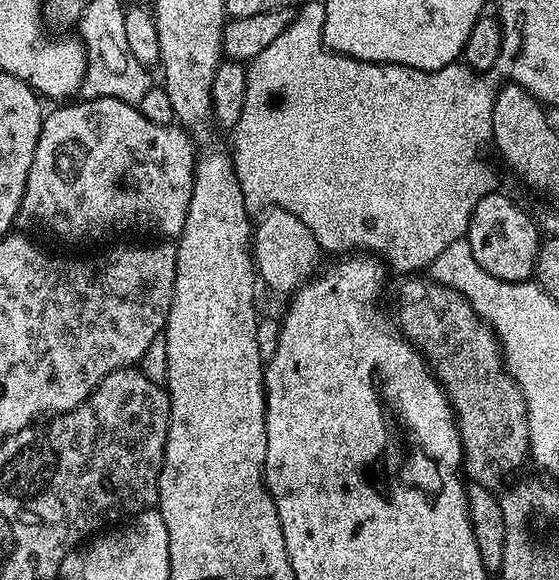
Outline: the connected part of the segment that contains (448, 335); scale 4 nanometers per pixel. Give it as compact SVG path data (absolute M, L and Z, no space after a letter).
M402 276L394 286L392 318L402 335L422 351L454 409L462 441L462 468L473 485L497 491L498 485L530 453L524 392L506 371L494 329L452 288L429 276Z

